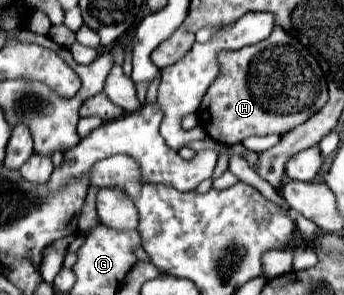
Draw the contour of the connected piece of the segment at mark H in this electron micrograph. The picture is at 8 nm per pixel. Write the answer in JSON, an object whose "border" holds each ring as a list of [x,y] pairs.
{"border":[[[282,27],[256,45],[240,51],[220,51],[220,73],[208,87],[198,123],[218,143],[236,145],[252,135],[284,135],[296,125],[308,121],[326,101],[326,77],[308,49]]]}

